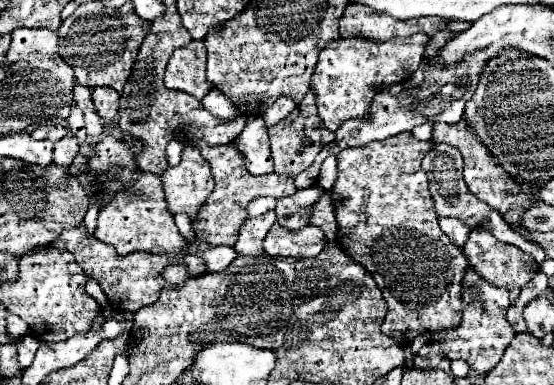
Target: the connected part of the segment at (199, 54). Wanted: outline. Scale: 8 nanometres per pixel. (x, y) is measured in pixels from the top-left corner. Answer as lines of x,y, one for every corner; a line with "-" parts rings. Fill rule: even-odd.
192,39
188,45
172,53
164,75
164,85
168,89
184,91
202,101
202,97
214,89
214,85
206,81
204,69
206,69
204,43

